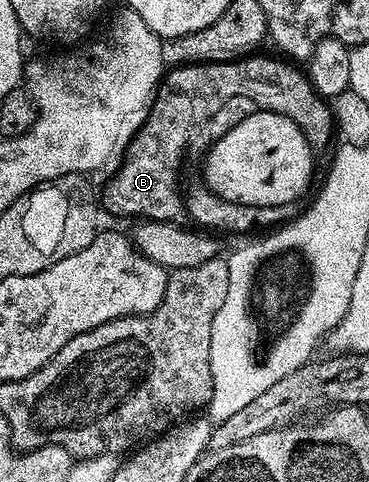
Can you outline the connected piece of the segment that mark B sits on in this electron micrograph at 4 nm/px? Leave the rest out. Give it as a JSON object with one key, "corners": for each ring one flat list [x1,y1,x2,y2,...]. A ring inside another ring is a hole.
{"corners":[[240,56,235,60,185,64,169,69,160,79,160,85,156,88,156,96,152,99,152,106,148,109,148,115,142,128,133,136,128,149,119,159,121,162,120,167,116,170,116,175,104,186,103,209,105,206,112,214,133,214,133,219,136,220,183,223,186,211,182,186,180,190,180,161,184,158,184,150,186,154,192,134,198,128,198,124,210,120,210,116,214,116,214,112,218,112,219,106,226,104,226,100,231,100,233,96,240,96,240,86,244,86,244,82,256,82,256,98,260,98,260,106,264,102,276,102,276,106,280,106,282,116,305,127,309,142,313,144,321,142,324,146,330,145,329,147,333,145,334,123,329,99,320,95,314,87,308,90,312,84,303,69,294,65,290,70,284,70,284,74,280,74,280,70,276,70,276,66,272,66,272,56],[260,66,264,66,264,70,268,70,268,82,264,82,264,78,260,78]]}

